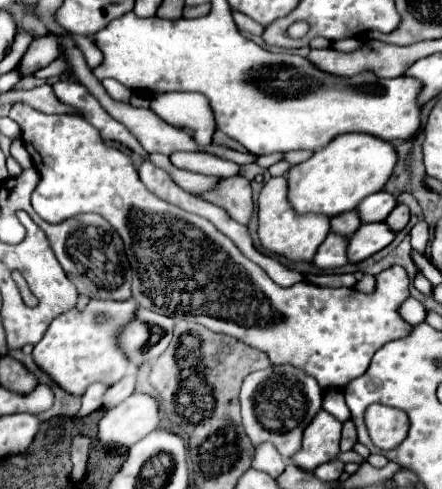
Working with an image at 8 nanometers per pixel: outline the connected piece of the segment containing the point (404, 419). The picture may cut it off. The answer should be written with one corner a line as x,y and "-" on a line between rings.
381,405
367,409
365,423
373,443
379,445
379,449
395,449
409,431
409,417
401,409
385,409

